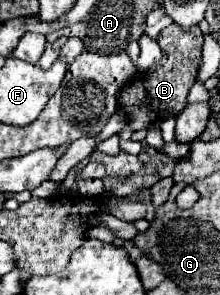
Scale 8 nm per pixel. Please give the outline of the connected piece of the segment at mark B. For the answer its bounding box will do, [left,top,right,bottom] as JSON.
[119,24,203,130]

